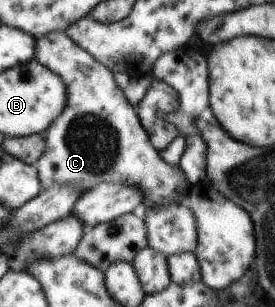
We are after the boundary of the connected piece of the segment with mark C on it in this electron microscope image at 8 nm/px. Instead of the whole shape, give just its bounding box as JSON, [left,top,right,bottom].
[35,32,192,210]

